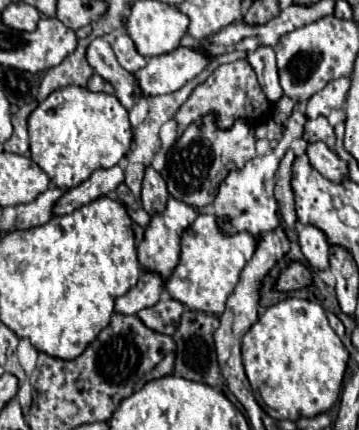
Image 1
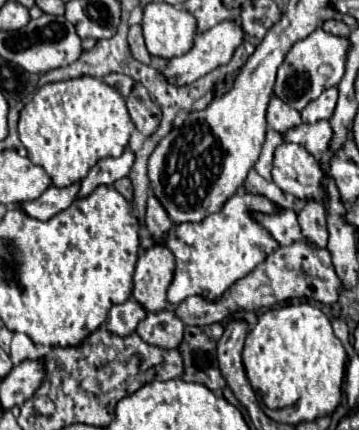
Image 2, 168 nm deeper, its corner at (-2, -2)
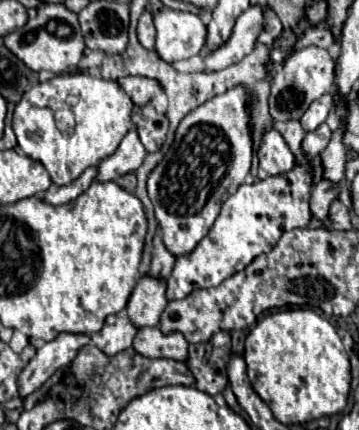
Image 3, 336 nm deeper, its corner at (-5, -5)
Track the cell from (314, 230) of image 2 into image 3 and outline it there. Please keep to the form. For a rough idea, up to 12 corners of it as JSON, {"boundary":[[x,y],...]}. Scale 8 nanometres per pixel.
{"boundary":[[322,179],[310,197],[312,219],[326,221],[340,187]]}

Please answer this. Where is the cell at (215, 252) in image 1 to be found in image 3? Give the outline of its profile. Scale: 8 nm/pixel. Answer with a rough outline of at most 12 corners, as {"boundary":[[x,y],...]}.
{"boundary":[[276,121],[298,165],[240,185],[208,235],[176,257],[166,297],[246,269],[310,223],[300,121]]}

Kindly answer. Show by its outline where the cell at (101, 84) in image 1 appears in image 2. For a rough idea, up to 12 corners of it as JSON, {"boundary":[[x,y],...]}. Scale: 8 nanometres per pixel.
{"boundary":[[107,74],[103,82],[123,98],[131,94],[135,80],[125,74]]}

